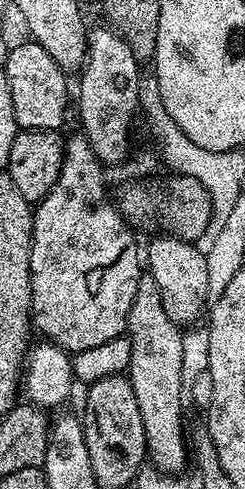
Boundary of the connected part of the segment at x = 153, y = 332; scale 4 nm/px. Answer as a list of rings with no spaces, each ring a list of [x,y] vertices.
[[[149,273],[138,276],[136,297],[132,297],[132,309],[126,326],[132,345],[128,378],[132,393],[136,393],[136,405],[140,405],[140,417],[144,420],[149,462],[163,473],[179,473],[186,467],[186,451],[188,455],[188,431],[186,435],[182,428],[184,331],[172,321],[172,317],[168,317],[168,313],[164,313],[160,289],[156,289],[156,281]]]

